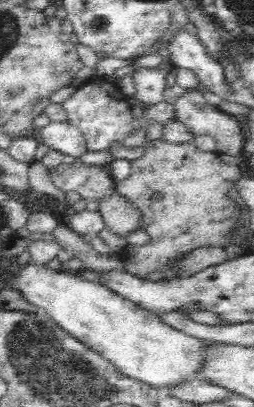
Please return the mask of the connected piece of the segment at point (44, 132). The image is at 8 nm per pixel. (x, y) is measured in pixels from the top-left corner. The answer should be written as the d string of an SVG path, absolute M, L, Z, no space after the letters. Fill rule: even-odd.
M51 121L46 127L35 129L34 136L40 143L46 144L50 150L60 152L63 157L67 155L80 160L89 152L86 138L80 129L68 122Z

